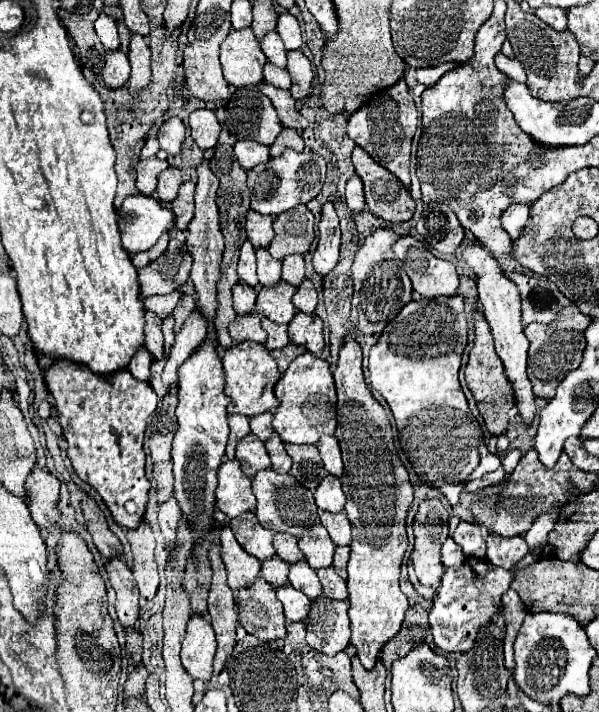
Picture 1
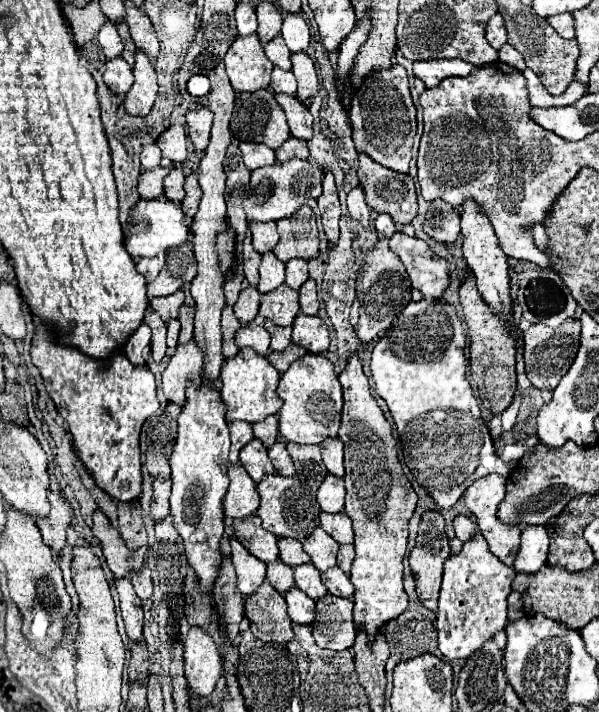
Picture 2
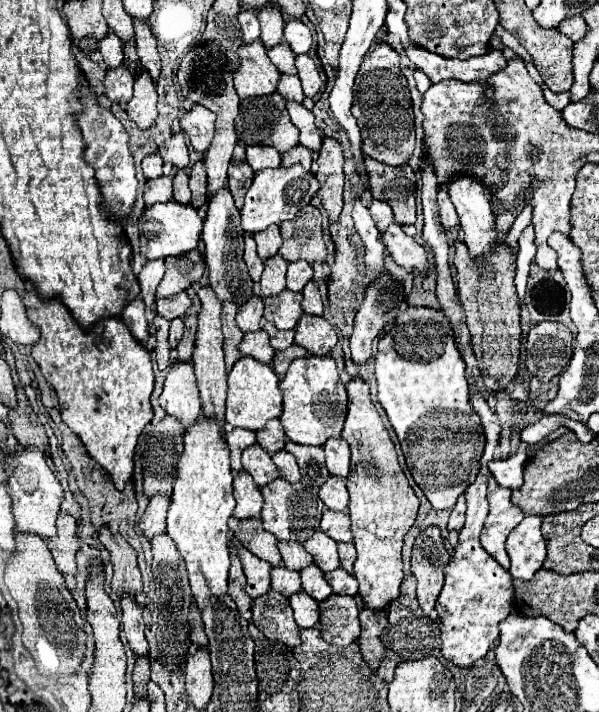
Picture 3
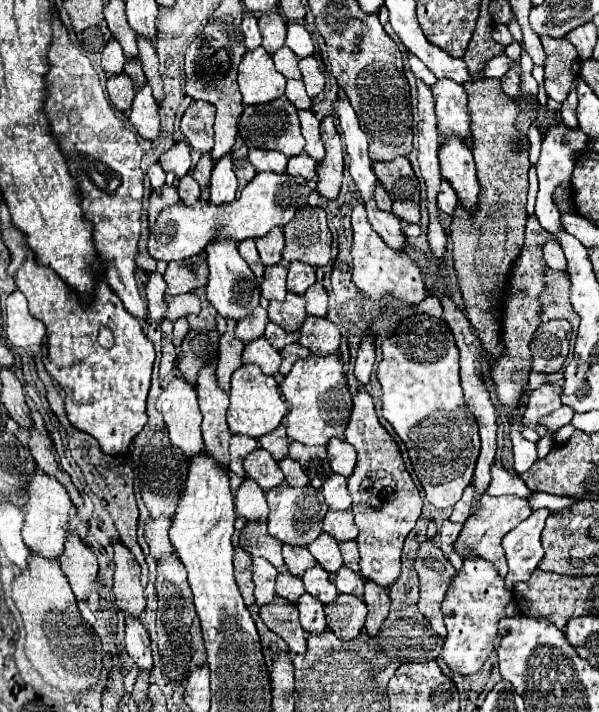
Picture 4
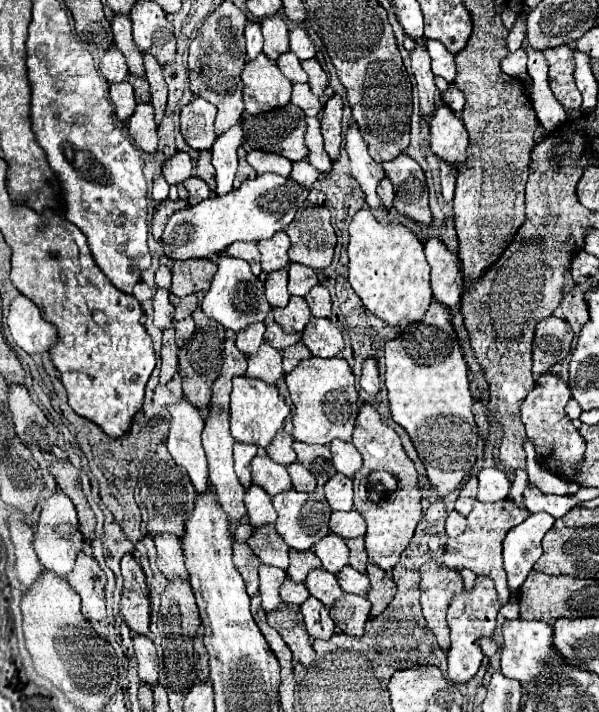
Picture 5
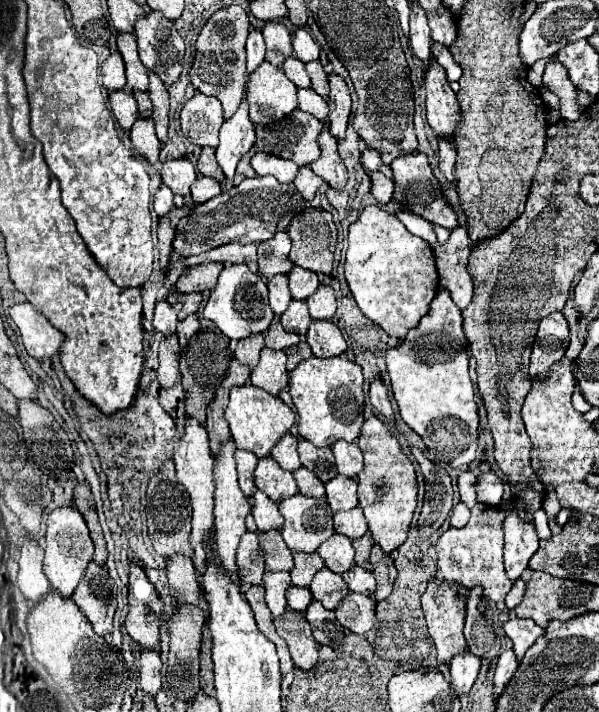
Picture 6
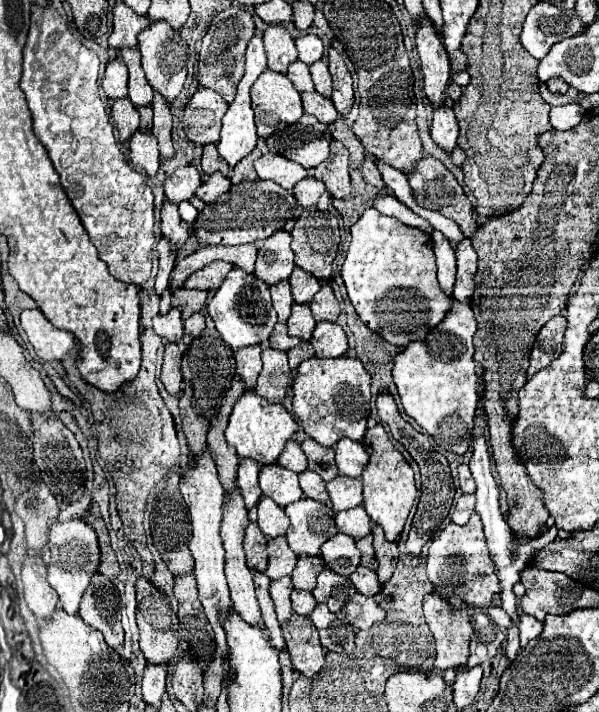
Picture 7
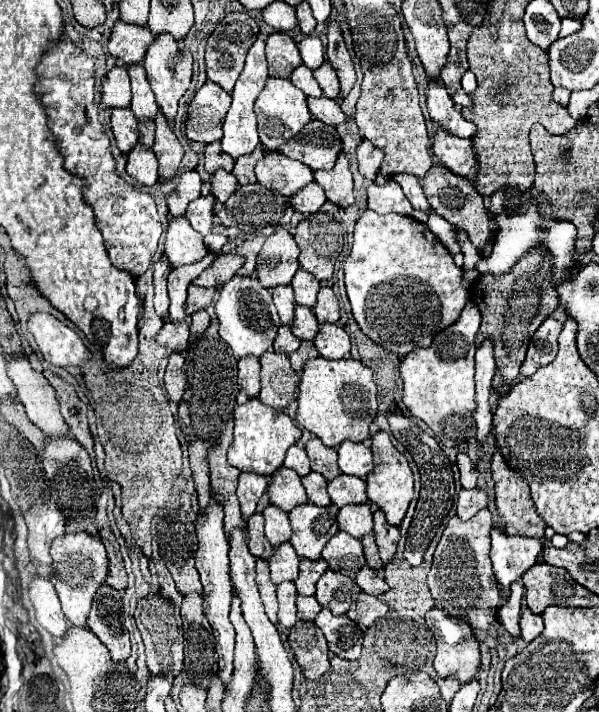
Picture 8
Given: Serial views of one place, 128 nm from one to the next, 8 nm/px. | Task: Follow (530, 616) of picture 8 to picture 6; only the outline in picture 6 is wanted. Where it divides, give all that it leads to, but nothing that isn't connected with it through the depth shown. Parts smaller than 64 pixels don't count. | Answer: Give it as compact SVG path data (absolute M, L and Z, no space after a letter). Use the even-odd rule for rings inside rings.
M510 618L508 622L504 622L502 628L508 634L508 638L514 642L514 652L518 660L536 642L536 638L544 634L544 628L540 628L534 620L522 620L522 618Z

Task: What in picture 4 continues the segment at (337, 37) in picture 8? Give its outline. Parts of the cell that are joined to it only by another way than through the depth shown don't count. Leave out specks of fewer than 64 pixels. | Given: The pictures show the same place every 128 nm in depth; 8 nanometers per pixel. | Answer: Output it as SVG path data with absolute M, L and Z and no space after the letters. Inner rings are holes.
M326 116L320 126L322 142L326 148L326 158L318 164L318 192L326 198L336 198L342 184L342 140L336 132L334 118Z

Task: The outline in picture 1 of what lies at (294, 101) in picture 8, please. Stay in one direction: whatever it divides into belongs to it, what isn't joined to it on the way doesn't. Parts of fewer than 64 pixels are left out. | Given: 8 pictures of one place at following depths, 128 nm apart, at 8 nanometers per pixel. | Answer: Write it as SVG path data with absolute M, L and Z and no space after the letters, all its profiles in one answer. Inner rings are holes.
M244 28L244 30L232 30L228 34L228 38L222 42L220 46L220 64L224 68L224 78L228 80L228 84L236 86L236 88L244 88L244 86L256 86L264 80L264 64L266 64L266 56L260 48L260 42L256 40L252 28Z

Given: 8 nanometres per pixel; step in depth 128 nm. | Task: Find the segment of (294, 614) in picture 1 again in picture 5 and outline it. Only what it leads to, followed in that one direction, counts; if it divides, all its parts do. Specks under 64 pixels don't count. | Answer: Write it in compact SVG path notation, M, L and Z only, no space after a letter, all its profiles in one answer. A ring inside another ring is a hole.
M308 598L302 606L300 612L304 614L304 622L306 622L306 630L312 638L316 640L328 640L332 634L336 634L336 624L330 618L328 608L316 600L316 598Z

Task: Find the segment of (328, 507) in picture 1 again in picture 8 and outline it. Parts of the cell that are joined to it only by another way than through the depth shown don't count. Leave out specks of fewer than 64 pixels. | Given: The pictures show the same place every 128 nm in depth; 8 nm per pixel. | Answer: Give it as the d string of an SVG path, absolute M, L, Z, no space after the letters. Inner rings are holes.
M340 474L338 478L328 482L328 494L332 498L332 502L342 508L348 504L360 504L360 502L368 502L368 496L364 492L364 480L358 476L348 476L348 474Z

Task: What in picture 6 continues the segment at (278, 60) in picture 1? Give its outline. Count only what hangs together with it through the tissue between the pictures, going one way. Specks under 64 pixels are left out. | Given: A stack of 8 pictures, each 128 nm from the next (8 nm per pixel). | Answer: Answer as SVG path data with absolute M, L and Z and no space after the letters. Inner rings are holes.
M290 56L290 58L284 62L282 70L284 70L284 74L286 74L298 88L310 88L310 76L308 76L308 72L306 72L306 68L304 68L304 62L300 62L298 58Z

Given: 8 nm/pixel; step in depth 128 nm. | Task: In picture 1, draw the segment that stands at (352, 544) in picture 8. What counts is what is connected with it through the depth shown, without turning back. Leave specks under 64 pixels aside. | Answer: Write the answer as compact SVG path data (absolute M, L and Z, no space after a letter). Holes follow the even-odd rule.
M314 524L310 526L302 538L298 538L298 546L300 550L304 552L306 556L306 562L314 568L314 570L320 570L320 568L328 568L332 564L332 558L334 558L334 550L336 550L336 544L330 540L326 528L322 524Z

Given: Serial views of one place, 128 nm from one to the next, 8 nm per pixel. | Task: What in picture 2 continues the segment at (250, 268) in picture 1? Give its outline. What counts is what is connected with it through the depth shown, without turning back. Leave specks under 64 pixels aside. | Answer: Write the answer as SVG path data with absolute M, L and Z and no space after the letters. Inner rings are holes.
M246 234L244 242L242 242L242 248L244 248L244 276L246 276L246 280L250 282L250 286L256 286L256 284L258 284L260 254L252 248L252 238L250 238L250 234Z

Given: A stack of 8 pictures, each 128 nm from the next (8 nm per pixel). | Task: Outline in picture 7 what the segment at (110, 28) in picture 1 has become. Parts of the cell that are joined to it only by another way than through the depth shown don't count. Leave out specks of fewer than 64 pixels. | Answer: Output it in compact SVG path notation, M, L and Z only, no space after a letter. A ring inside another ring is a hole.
M112 60L106 66L106 74L102 78L102 88L108 100L118 100L128 96L128 68L124 68L122 60Z

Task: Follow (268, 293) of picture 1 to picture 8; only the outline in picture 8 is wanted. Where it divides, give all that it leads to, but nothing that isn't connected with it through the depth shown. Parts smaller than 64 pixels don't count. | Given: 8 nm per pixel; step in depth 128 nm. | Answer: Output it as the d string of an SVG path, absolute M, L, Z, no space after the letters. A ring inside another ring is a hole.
M298 306L296 308L296 318L292 324L292 332L294 336L298 336L300 340L314 340L314 336L318 334L318 320L314 316L314 312L306 306Z

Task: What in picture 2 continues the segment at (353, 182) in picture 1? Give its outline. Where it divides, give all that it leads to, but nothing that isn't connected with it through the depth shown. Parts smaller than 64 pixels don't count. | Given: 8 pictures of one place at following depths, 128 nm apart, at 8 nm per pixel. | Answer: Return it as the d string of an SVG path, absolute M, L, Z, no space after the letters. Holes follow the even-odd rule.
M362 186L354 188L354 190L348 194L348 210L350 210L350 216L352 216L354 220L358 220L364 228L370 228L370 224L372 224L372 220L370 220L372 208L370 208L370 206L366 204L366 200L364 200L364 190L362 190Z

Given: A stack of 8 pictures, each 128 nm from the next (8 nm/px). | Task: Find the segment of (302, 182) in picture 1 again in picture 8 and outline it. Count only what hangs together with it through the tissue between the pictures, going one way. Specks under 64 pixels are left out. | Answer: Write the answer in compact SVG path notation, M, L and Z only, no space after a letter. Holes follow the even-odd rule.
M260 184L240 186L230 200L216 204L220 224L236 226L246 234L270 224L288 224L292 212L288 198L274 196Z

